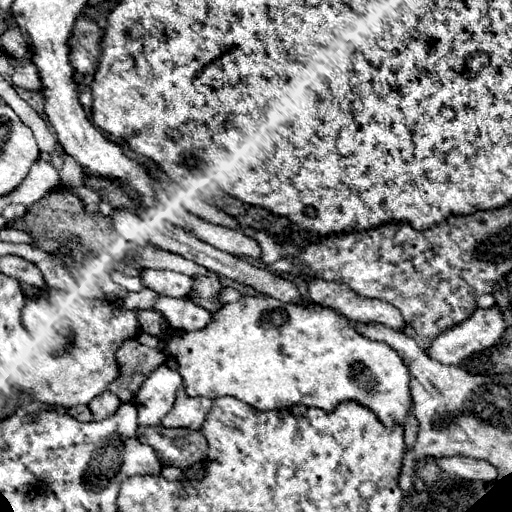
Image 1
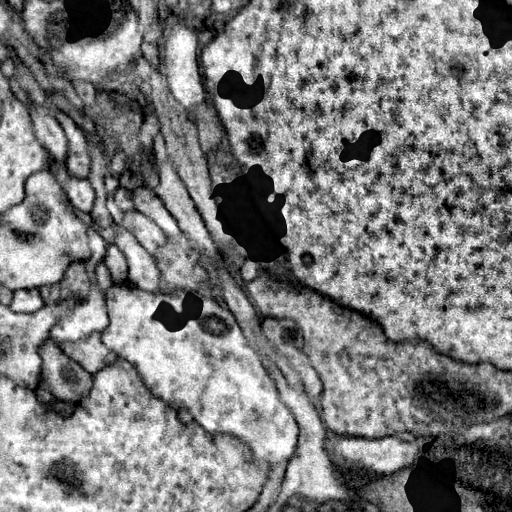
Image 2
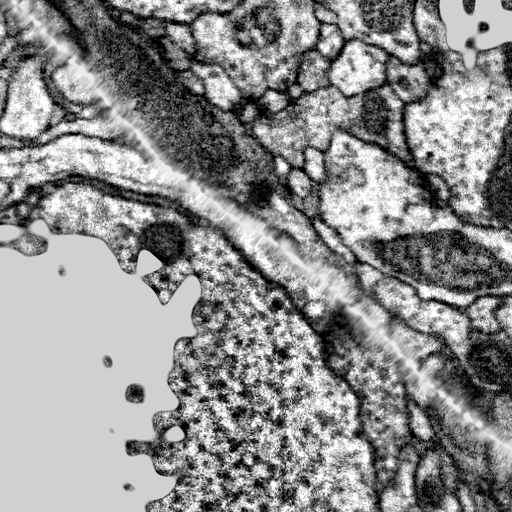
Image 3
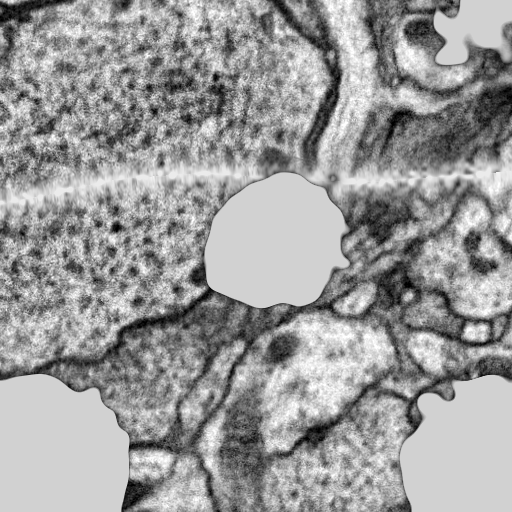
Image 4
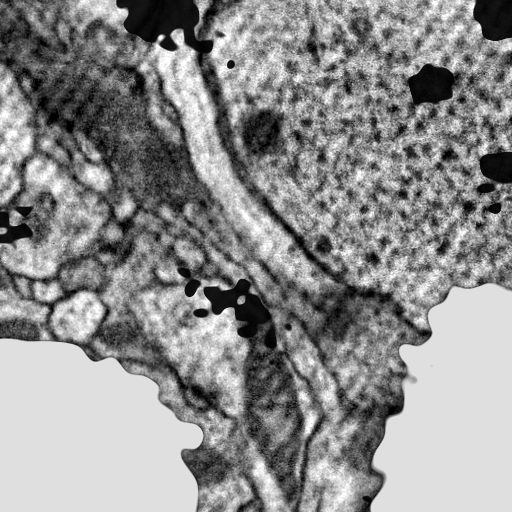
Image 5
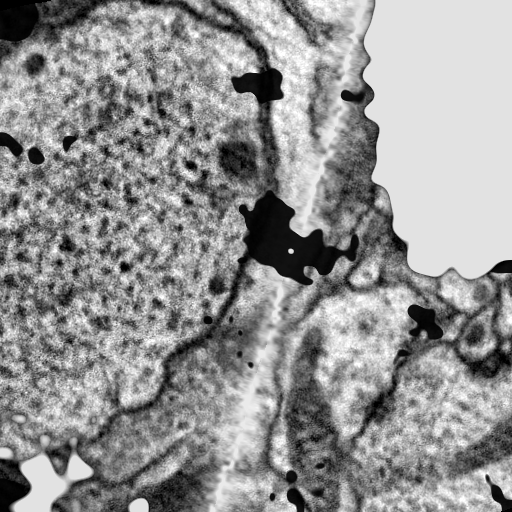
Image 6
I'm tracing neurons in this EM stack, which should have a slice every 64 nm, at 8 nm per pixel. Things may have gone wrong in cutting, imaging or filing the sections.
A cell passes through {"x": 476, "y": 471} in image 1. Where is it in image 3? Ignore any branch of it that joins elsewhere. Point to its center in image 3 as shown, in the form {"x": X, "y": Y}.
{"x": 383, "y": 212}

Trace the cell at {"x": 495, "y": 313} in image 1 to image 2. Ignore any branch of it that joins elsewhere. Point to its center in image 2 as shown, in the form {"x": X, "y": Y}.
{"x": 388, "y": 456}

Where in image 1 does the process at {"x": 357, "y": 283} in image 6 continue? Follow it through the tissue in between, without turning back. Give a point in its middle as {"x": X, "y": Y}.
{"x": 181, "y": 314}

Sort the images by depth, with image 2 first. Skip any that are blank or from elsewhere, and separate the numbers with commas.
2, 1, 4, 6, 5, 3

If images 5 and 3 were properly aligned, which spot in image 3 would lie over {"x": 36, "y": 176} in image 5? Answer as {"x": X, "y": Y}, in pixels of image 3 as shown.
{"x": 215, "y": 26}

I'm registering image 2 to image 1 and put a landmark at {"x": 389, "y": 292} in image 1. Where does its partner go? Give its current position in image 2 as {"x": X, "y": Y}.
{"x": 327, "y": 371}

